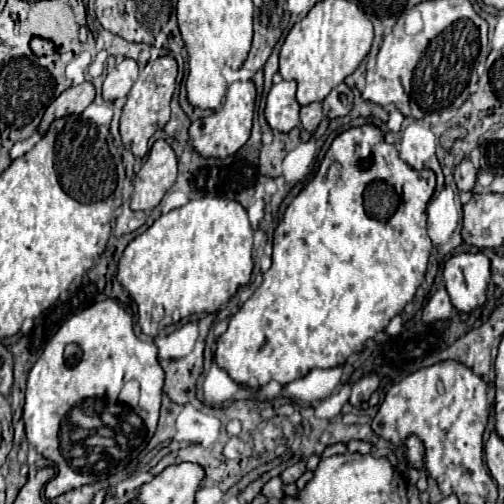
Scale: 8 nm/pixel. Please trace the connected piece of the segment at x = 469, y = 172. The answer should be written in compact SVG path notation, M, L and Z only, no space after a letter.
M466 155L456 165L456 171L454 171L454 181L458 185L458 191L472 191L472 187L476 183L476 173L478 173L478 169L474 167L470 155Z

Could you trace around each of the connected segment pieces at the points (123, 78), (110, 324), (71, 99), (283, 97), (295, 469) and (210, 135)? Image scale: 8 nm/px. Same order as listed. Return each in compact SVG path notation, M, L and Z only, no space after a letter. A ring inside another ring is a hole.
M122 59L112 71L108 71L102 87L102 97L106 101L126 97L136 77L138 77L138 63L134 59Z
M116 299L94 303L68 319L44 347L44 353L32 367L26 384L26 405L22 415L26 423L26 438L42 457L58 467L58 473L46 485L44 495L54 499L66 491L88 483L106 481L112 475L124 471L126 465L136 459L138 453L148 445L156 431L162 385L164 369L158 363L158 347L152 339L136 337L132 313L126 311ZM130 379L140 383L140 413L118 403L118 393Z
M84 81L80 85L72 85L68 87L58 99L54 99L50 103L50 107L46 109L44 117L42 117L42 123L38 127L38 133L40 135L46 135L50 123L54 119L60 119L60 117L66 117L66 115L78 115L82 113L96 97L96 89L90 81Z
M280 81L266 99L266 121L272 129L290 133L300 123L300 103L296 101L296 83Z
M300 461L300 463L292 465L292 467L288 467L288 469L280 475L280 479L282 479L282 483L294 483L296 479L302 477L304 471L306 471L306 465L304 465L304 461Z
M238 81L228 87L224 105L210 117L198 119L190 125L190 137L194 139L194 149L204 157L228 157L234 155L250 137L252 117L254 117L256 87L252 81Z

